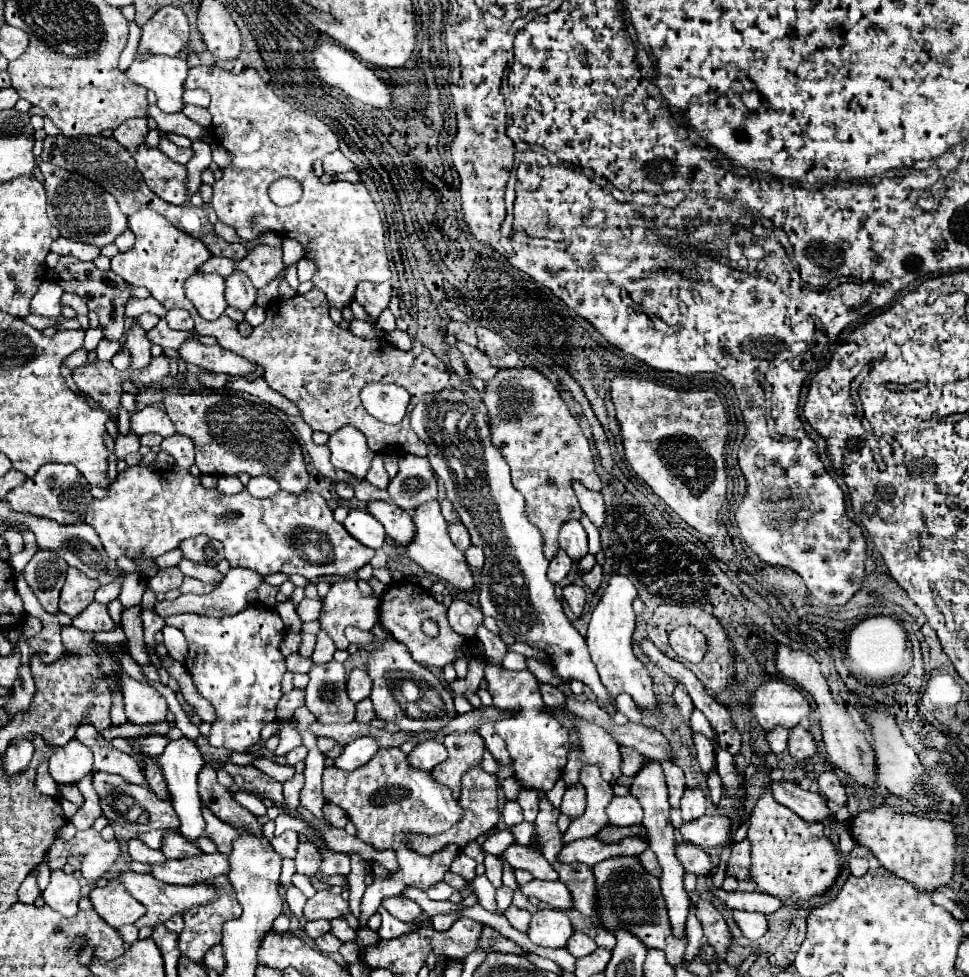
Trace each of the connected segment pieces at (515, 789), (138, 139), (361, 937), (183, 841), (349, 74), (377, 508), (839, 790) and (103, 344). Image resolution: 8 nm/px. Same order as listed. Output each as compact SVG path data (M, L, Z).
M506 777L504 781L502 781L502 791L504 791L504 795L512 801L512 799L516 799L516 795L520 793L520 789L522 789L522 785L514 779L514 777Z
M134 117L124 121L116 131L114 131L114 139L124 145L126 149L136 149L140 143L144 143L144 137L148 133L148 125L146 125L146 117Z
M358 929L358 937L356 937L356 943L360 949L368 947L368 945L374 945L378 941L378 933L372 931L372 929Z
M174 831L166 833L166 837L164 837L162 845L160 845L160 851L164 853L166 859L184 859L184 857L194 857L194 855L202 853L186 837L182 837L180 833L174 833Z
M316 43L316 47L312 49L312 61L314 61L314 69L318 73L318 79L324 81L330 87L338 87L344 93L348 93L350 97L374 105L378 109L388 107L392 103L392 93L390 87L384 85L370 67L366 67L358 57L354 57L352 53L348 53L346 49L342 49L336 43Z
M370 501L368 513L384 525L388 537L394 539L394 543L408 545L408 541L412 541L416 529L412 525L412 515L408 511L400 509L392 501Z
M824 771L818 779L820 793L834 805L844 805L846 803L846 791L840 783L840 779L832 771Z
M102 339L102 341L98 343L98 347L96 347L96 353L98 353L98 359L100 359L100 361L110 361L120 349L122 349L122 345L120 345L118 341L112 343L112 341L104 341L104 339Z

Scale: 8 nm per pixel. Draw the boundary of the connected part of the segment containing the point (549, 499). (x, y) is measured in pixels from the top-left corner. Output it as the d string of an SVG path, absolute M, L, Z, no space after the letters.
M520 367L520 369L500 369L492 381L486 381L486 389L482 401L488 409L488 425L492 433L492 445L502 451L510 469L512 469L512 483L526 499L526 515L528 519L540 529L544 537L544 557L552 561L558 551L558 531L570 519L580 519L582 509L578 505L576 493L572 489L572 481L580 481L584 487L592 491L600 491L600 477L594 471L594 459L590 453L588 439L584 437L578 421L570 415L566 403L562 401L556 387L536 369Z

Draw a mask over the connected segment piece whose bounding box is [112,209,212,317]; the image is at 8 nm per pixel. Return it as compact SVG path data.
M140 209L132 213L128 217L128 225L136 235L136 245L132 251L112 257L112 271L126 279L130 285L150 289L152 297L158 299L166 309L186 309L192 317L200 315L184 295L184 281L198 273L198 267L212 257L206 245L196 237L176 229L166 217L160 217L152 209Z

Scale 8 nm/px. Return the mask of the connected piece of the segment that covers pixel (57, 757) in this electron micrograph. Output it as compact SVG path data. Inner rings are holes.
M72 739L68 745L54 751L50 757L50 775L58 785L70 785L78 783L86 773L92 769L92 751Z

